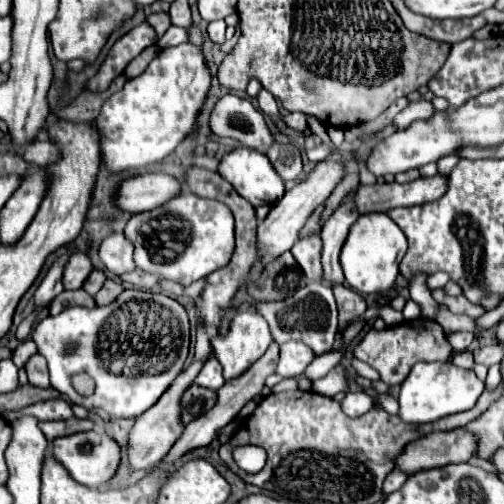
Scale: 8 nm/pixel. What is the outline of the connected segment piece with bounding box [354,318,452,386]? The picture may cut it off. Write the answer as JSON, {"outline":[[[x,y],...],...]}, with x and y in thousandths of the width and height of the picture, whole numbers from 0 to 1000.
{"outline":[[[825,631],[813,639],[798,639],[790,647],[766,651],[766,655],[738,651],[718,671],[718,679],[702,690],[702,706],[734,722],[738,730],[746,730],[770,766],[798,762],[825,718],[865,718],[865,714],[885,718],[893,702],[897,702],[897,687],[881,667],[877,647],[869,647],[869,639],[849,635],[849,631]]]}

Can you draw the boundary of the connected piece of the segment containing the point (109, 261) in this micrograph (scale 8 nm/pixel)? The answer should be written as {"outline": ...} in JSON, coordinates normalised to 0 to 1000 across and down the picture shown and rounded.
{"outline":[[[226,460],[214,472],[206,472],[206,480],[198,484],[198,516],[218,540],[238,548],[270,532],[262,516],[262,496],[266,488],[246,472],[246,464]]]}

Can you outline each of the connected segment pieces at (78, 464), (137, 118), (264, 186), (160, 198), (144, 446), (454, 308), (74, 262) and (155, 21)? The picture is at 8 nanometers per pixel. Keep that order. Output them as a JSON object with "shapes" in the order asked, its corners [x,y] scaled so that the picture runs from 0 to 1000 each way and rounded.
{"shapes":[[[[179,853],[179,857],[155,857],[143,865],[123,865],[103,873],[103,905],[119,913],[139,944],[179,968],[202,968],[218,956],[218,948],[230,940],[238,925],[238,885],[226,869],[218,869],[210,857]]],[[[357,87],[325,95],[278,151],[250,159],[246,175],[222,187],[202,210],[194,254],[210,329],[222,341],[238,341],[306,325],[341,306],[385,254],[417,163],[417,135],[393,91]]],[[[476,290],[444,306],[433,325],[433,345],[440,345],[504,413],[544,405],[567,381],[563,357],[552,353],[536,317],[512,298]]],[[[278,345],[246,353],[230,377],[230,413],[270,425],[321,409],[329,397],[357,385],[369,369],[333,345]]],[[[405,714],[381,718],[369,734],[361,734],[361,742],[341,758],[341,766],[317,786],[317,794],[302,810],[294,810],[282,825],[270,829],[270,841],[266,841],[262,857],[258,857],[258,881],[254,881],[258,885],[254,909],[258,909],[266,933],[310,925],[317,913],[325,913],[325,905],[333,901],[333,893],[361,865],[365,841],[361,841],[361,829],[357,829],[357,810],[361,810],[357,794],[361,794],[361,782],[369,778],[369,770],[377,770],[377,762],[385,758],[385,750],[393,746],[393,738],[397,738],[401,726],[405,726]]],[[[877,571],[857,575],[857,587],[861,587],[865,599],[889,607],[889,615],[901,619],[901,623],[925,623],[925,627],[937,627],[937,631],[952,631],[956,623],[964,623],[956,615],[956,607],[940,607],[933,595],[925,595],[925,587],[885,587]]],[[[147,500],[139,508],[139,520],[131,524],[131,536],[127,536],[127,571],[131,575],[155,575],[163,571],[163,560],[175,552],[179,536],[183,536],[183,520],[175,512],[171,500]]],[[[313,24],[313,28],[302,28],[302,32],[294,36],[294,48],[313,63],[313,71],[321,71],[341,44],[337,44],[337,32],[333,32],[329,24]]]]}

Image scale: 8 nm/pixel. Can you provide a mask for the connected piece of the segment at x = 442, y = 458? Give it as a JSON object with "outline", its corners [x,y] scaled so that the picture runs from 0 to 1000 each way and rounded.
{"outline":[[[905,849],[893,857],[857,857],[813,885],[798,889],[786,909],[786,929],[821,940],[849,929],[877,929],[905,917],[925,917],[944,901],[944,873],[933,857]]]}

